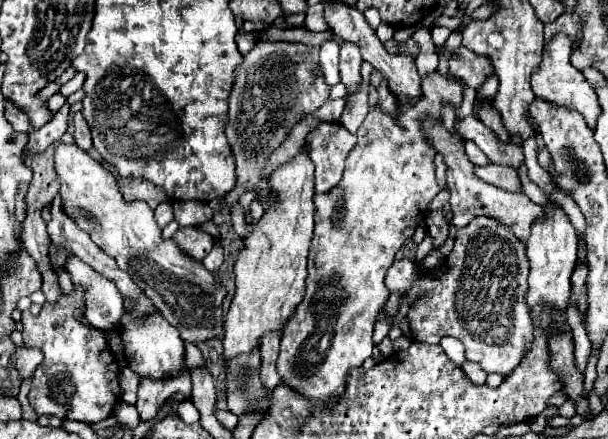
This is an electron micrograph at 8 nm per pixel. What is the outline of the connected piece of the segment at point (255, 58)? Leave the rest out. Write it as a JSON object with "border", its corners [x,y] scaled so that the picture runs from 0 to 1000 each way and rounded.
{"border":[[[423,96],[403,128],[400,146],[387,159],[387,196],[377,219],[377,282],[370,305],[390,364],[390,424],[370,442],[373,465],[390,460],[410,428],[423,428],[426,446],[442,442],[439,410],[429,405],[439,355],[472,314],[472,301],[488,278],[518,255],[541,219],[541,196],[531,173],[518,173],[512,164],[518,155],[525,155],[521,105]]]}

